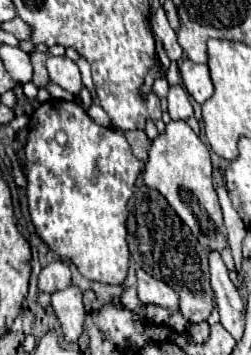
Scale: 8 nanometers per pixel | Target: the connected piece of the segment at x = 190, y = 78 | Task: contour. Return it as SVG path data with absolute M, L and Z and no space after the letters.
M185 58L179 66L179 72L187 92L195 98L195 102L203 104L207 98L213 96L213 82L207 64L195 64L189 58Z

